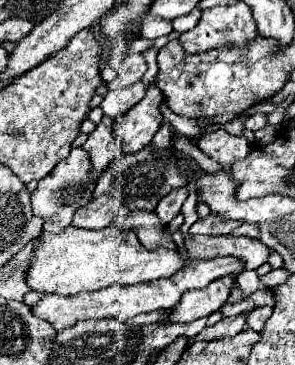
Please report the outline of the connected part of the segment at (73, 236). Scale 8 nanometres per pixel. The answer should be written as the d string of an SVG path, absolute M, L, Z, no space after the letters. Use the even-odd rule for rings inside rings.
M69 226L61 234L41 232L39 240L35 240L33 258L25 272L25 282L29 290L41 294L57 294L57 296L75 296L79 292L91 292L97 288L109 288L113 284L141 284L159 278L169 278L173 272L183 268L183 260L179 252L157 248L147 250L141 246L133 230L109 226L103 230L83 230Z

